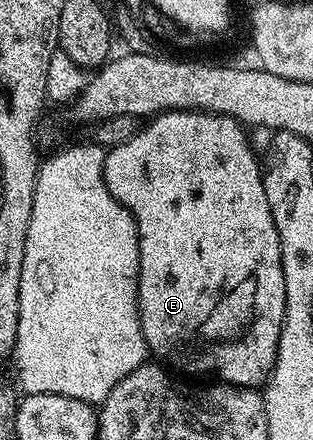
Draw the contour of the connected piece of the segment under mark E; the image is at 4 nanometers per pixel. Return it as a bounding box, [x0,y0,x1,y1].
[104,110,286,388]

